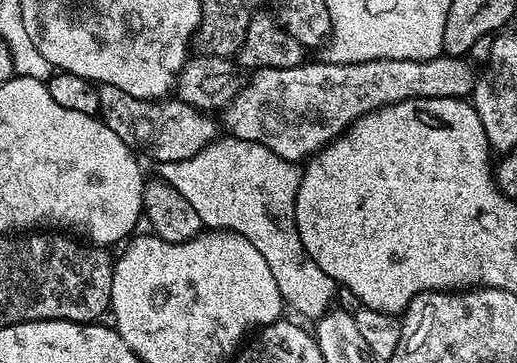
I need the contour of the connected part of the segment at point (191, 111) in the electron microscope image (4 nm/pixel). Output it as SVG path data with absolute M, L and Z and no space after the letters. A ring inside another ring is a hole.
M101 85L99 90L99 116L104 124L110 127L110 131L114 131L114 135L118 135L118 139L132 146L133 150L153 157L156 163L190 159L217 140L216 125L208 118L211 116L192 105L187 105L185 101L179 99L147 101L109 85Z

